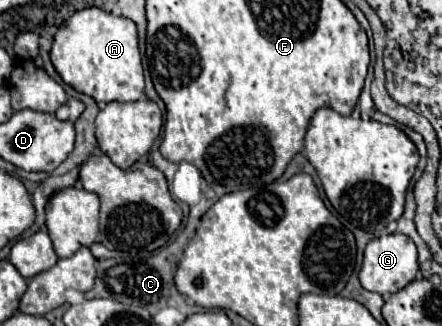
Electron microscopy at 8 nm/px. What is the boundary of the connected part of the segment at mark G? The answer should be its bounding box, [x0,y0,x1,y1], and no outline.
[359,234,419,296]

